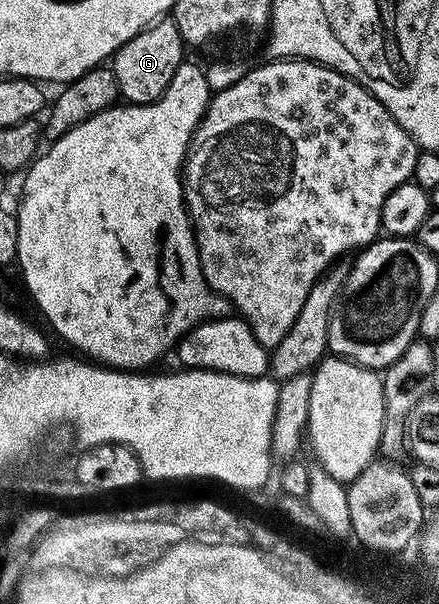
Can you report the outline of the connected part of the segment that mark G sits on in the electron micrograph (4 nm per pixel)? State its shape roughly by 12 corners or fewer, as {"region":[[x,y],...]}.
{"region":[[172,18],[112,57],[119,97],[151,104],[188,49]]}

